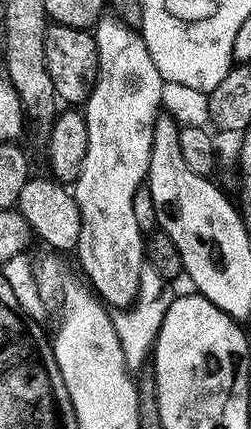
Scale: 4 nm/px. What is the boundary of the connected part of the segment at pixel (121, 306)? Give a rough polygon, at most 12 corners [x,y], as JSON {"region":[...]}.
{"region":[[93,29],[89,146],[73,195],[82,275],[138,298],[147,179],[165,81],[142,35]]}

